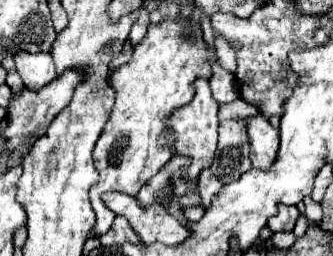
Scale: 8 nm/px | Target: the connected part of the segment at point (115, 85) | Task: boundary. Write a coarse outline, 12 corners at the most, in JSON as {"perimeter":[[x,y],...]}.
{"perimeter":[[150,25],[110,73],[116,93],[94,147],[102,195],[136,195],[172,157],[174,109],[210,79],[202,33]]}

